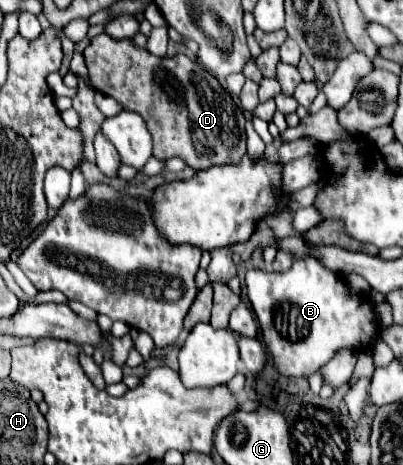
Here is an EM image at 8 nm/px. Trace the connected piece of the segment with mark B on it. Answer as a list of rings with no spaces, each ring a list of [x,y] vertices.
[[[313,257],[295,259],[291,269],[285,273],[267,273],[267,271],[251,269],[245,275],[245,287],[261,327],[261,337],[263,337],[269,361],[273,363],[277,373],[283,377],[301,379],[309,375],[317,371],[317,367],[325,365],[343,347],[367,349],[371,345],[371,337],[375,337],[377,333],[377,319],[375,319],[375,309],[371,301],[359,295],[351,295],[345,281],[333,271],[325,269]]]

